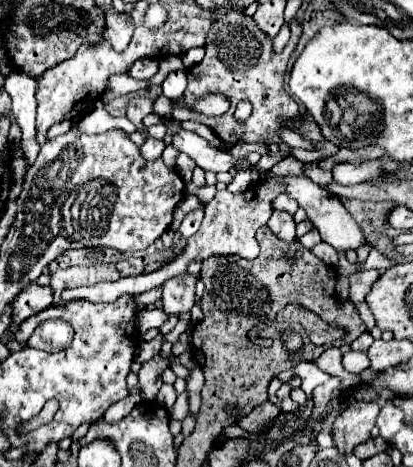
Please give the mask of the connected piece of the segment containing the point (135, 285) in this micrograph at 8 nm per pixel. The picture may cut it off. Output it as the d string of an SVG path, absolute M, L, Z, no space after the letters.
M259 182L253 188L249 188L247 192L241 194L231 194L229 190L219 190L215 194L215 198L207 204L207 214L201 222L201 228L187 240L187 248L173 260L167 262L165 266L161 266L159 270L151 272L151 274L139 274L139 276L131 276L131 278L121 278L117 282L99 282L87 288L71 288L71 290L63 290L59 300L55 302L57 306L65 306L73 300L89 300L89 302L115 302L121 294L141 294L147 290L153 290L157 286L161 286L165 280L173 278L173 274L181 274L187 270L187 264L191 260L205 260L209 256L229 256L229 254L237 254L241 258L253 260L259 254L259 246L255 240L255 232L257 228L265 226L273 208L271 208L271 200L281 194L281 186L273 184L273 182Z

